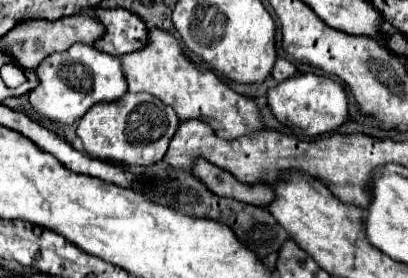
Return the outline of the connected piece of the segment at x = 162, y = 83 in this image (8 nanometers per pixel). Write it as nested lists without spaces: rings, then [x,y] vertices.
[[[148,27],[148,41],[144,49],[120,57],[120,63],[130,93],[146,91],[150,95],[156,95],[162,99],[162,103],[170,105],[176,111],[180,121],[200,119],[208,123],[220,139],[236,139],[264,127],[256,103],[226,87],[224,81],[218,79],[212,71],[190,61],[184,55],[178,39],[166,29]]]

